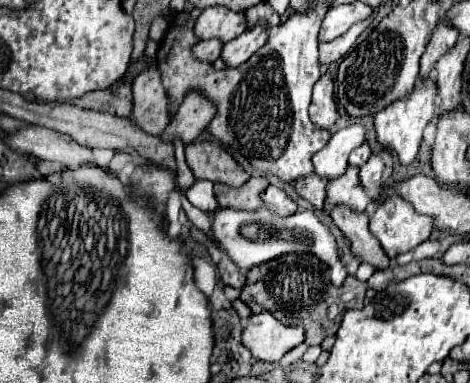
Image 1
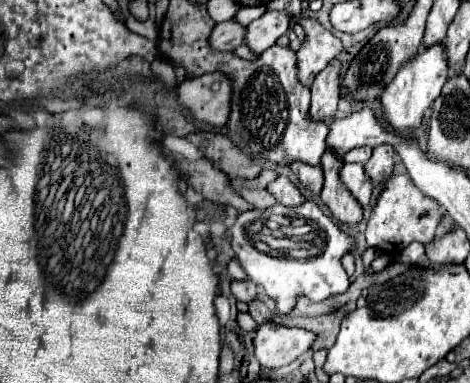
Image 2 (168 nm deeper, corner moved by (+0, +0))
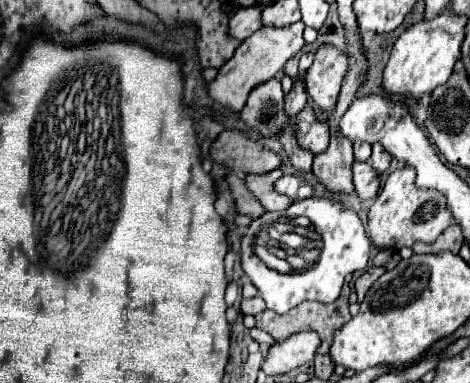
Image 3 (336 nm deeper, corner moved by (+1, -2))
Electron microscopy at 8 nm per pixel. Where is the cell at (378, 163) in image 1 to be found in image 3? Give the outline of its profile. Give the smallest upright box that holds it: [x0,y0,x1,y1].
[368,144,392,174]

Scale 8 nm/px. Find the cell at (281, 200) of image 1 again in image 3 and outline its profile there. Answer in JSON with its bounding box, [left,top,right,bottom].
[274,176,314,200]

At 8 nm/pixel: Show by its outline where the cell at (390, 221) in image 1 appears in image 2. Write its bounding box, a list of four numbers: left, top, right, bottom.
[365,174,443,254]

